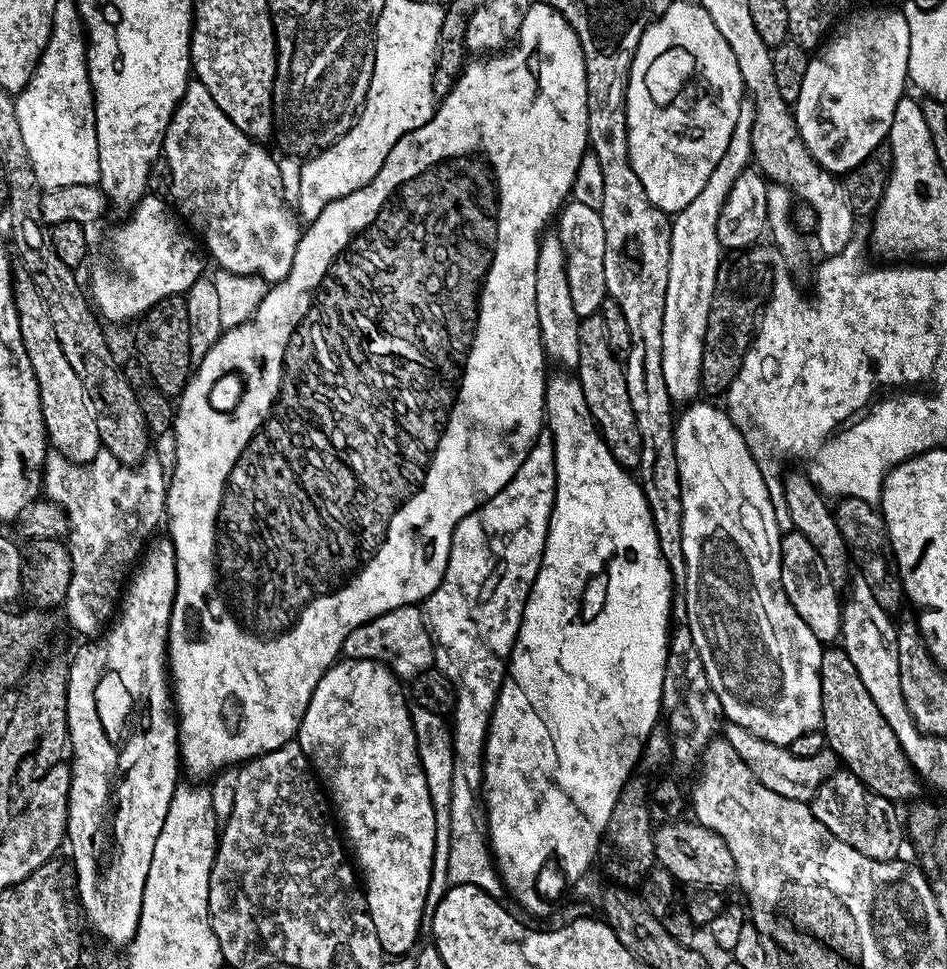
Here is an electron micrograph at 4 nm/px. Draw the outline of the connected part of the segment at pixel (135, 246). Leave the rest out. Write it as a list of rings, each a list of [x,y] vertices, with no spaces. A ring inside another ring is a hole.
[[[145,194],[140,203],[131,209],[129,216],[132,217],[112,236],[112,256],[116,259],[116,268],[93,270],[90,300],[105,321],[113,320],[116,324],[123,320],[135,321],[159,300],[187,292],[202,276],[200,256],[196,253],[197,241],[191,235],[184,236],[185,225],[170,204],[168,209],[167,203],[169,201],[165,197]]]

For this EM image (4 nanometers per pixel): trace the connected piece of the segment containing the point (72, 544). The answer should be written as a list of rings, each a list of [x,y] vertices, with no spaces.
[[[52,450],[44,459],[42,492],[68,516],[66,543],[72,573],[62,612],[68,615],[73,630],[84,636],[80,638],[95,637],[113,619],[134,565],[153,539],[155,528],[159,524],[161,527],[165,519],[168,506],[165,465],[164,468],[160,465],[155,454],[145,456],[135,466],[120,464],[114,454],[103,450],[91,464],[77,464],[63,452]]]

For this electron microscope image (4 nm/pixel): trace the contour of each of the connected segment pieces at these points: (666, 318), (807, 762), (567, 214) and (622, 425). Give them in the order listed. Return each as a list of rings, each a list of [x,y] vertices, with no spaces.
[[[751,99],[740,102],[738,122],[734,122],[734,134],[726,154],[714,166],[714,174],[706,178],[698,198],[690,202],[681,212],[671,217],[670,234],[670,278],[666,278],[666,310],[662,314],[662,378],[666,378],[666,390],[673,401],[692,402],[701,395],[700,371],[702,370],[702,346],[706,334],[706,322],[716,296],[716,279],[722,270],[718,242],[718,214],[726,202],[726,194],[734,186],[738,174],[749,171],[753,163],[752,135],[756,108]]]
[[[731,722],[723,725],[722,736],[730,742],[730,746],[734,746],[734,750],[738,750],[738,758],[750,766],[750,770],[768,790],[774,790],[774,794],[782,794],[786,798],[811,801],[823,783],[838,771],[837,756],[827,746],[813,756],[795,756],[791,747],[758,738],[750,730]]]
[[[569,199],[561,207],[555,224],[555,235],[560,237],[562,250],[566,254],[566,282],[570,282],[570,299],[574,305],[574,314],[578,314],[581,318],[588,318],[592,315],[595,317],[600,311],[604,298],[608,296],[606,230],[602,230],[600,209],[582,206],[582,202]]]
[[[585,335],[580,345],[578,379],[582,394],[586,394],[586,406],[596,419],[596,427],[606,442],[610,454],[622,467],[636,470],[640,467],[642,434],[638,434],[638,422],[634,422],[634,410],[630,406],[630,390],[626,390],[624,365],[611,353],[603,335]]]

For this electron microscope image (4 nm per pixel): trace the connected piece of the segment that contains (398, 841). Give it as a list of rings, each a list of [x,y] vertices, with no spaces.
[[[341,659],[318,682],[298,733],[299,743],[306,746],[308,759],[326,785],[331,803],[340,807],[338,820],[347,843],[350,848],[352,843],[356,851],[355,863],[358,868],[360,863],[362,884],[376,880],[376,864],[420,864],[420,872],[424,872],[424,868],[432,868],[434,858],[436,811],[419,762],[414,716],[396,693],[396,684],[397,676],[379,660]]]

